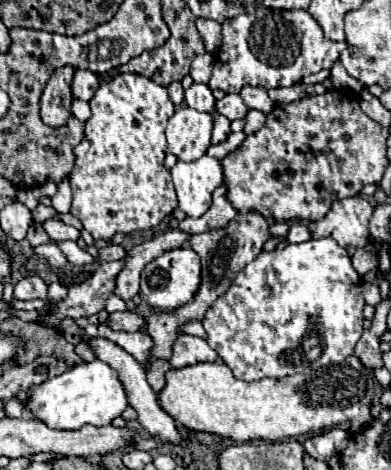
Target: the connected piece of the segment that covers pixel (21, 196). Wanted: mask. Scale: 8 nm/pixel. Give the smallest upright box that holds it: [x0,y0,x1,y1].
[17,186,41,210]

